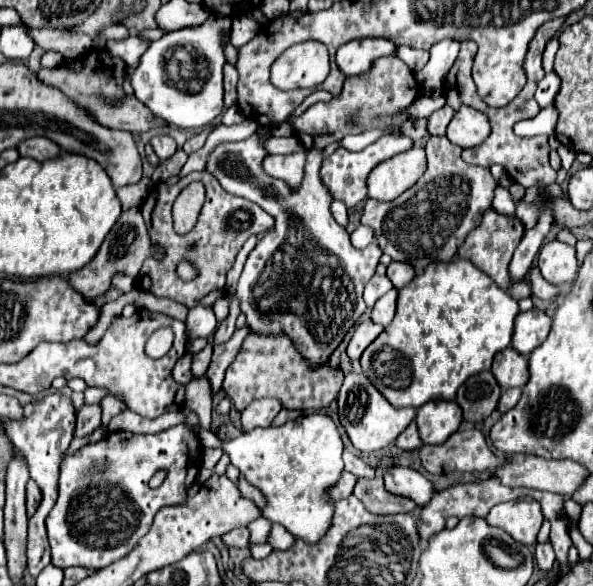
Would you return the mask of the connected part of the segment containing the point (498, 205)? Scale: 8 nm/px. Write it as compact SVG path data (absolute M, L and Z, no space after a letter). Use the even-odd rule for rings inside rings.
M502 186L496 188L496 194L494 194L494 202L492 202L492 208L498 212L498 214L506 214L506 216L512 216L514 214L514 208L516 204L512 202L510 198L510 192Z

